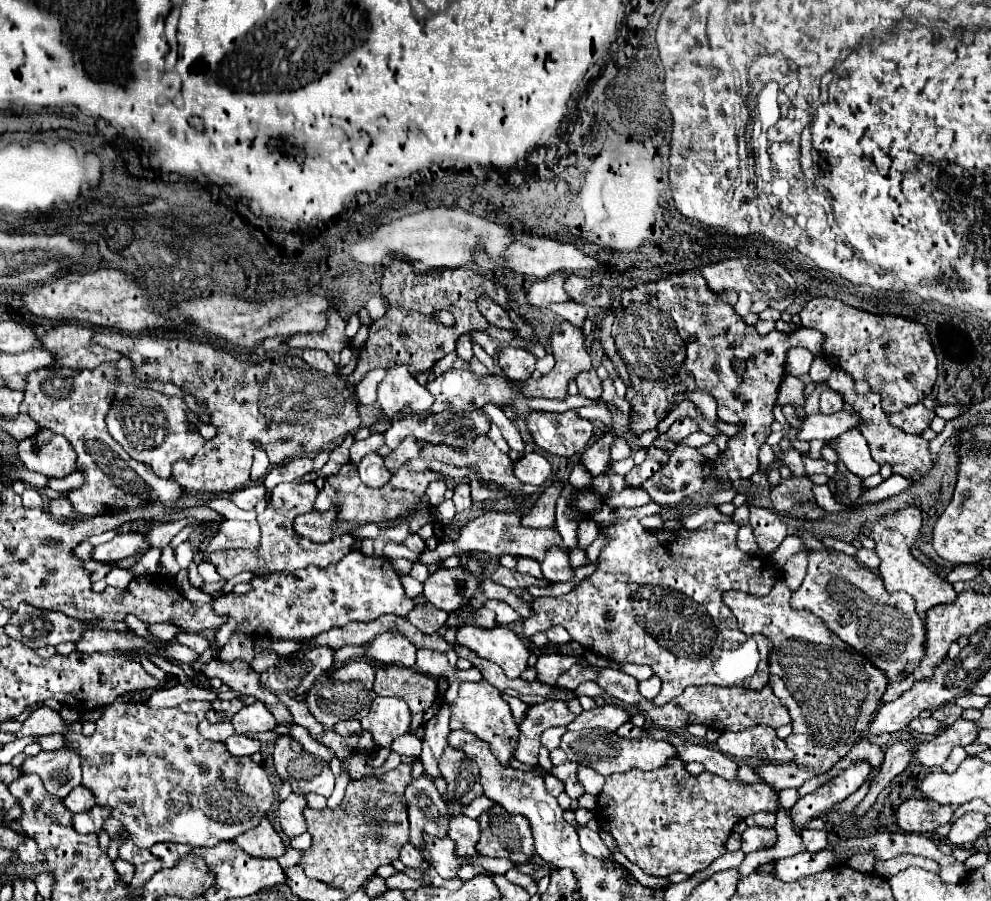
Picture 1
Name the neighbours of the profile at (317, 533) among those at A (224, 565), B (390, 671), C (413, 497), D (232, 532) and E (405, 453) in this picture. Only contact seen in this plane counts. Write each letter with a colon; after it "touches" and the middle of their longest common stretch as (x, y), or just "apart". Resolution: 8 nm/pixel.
A: touches (304, 536)
B: apart
C: touches (328, 510)
D: apart
E: apart

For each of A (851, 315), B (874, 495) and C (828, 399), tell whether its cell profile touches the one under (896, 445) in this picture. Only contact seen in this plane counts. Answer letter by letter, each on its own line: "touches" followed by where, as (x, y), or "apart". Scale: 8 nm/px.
A: touches (880, 400)
B: touches (904, 476)
C: touches (835, 390)

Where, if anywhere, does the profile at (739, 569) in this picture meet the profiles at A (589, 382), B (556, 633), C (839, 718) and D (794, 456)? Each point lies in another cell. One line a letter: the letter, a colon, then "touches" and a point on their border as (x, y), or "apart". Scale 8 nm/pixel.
A: apart
B: touches (561, 626)
C: touches (752, 633)
D: apart

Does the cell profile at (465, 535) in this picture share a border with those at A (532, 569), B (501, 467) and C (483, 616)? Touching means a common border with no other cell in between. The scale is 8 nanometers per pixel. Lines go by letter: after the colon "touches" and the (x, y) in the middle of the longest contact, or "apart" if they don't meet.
A: touches (529, 558)
B: apart
C: apart

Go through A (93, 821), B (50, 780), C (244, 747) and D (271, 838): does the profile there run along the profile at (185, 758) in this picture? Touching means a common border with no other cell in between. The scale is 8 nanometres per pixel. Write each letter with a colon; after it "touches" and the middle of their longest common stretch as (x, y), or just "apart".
A: touches (104, 807)
B: touches (80, 761)
C: touches (233, 754)
D: touches (251, 828)

